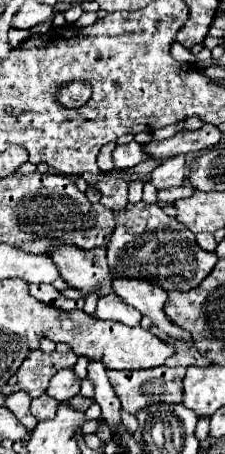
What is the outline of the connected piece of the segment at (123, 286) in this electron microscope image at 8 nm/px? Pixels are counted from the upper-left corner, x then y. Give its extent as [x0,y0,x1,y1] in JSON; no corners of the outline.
[113,277,191,343]

